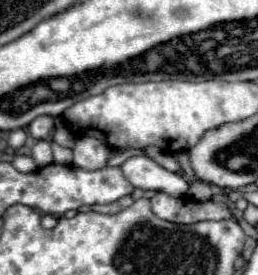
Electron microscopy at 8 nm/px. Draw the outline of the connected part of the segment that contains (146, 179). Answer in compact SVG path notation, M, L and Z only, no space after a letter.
M131 156L121 164L123 176L135 186L143 190L159 190L167 192L171 196L185 196L189 190L189 184L179 176L165 168L161 168L157 162L153 162L147 156Z

